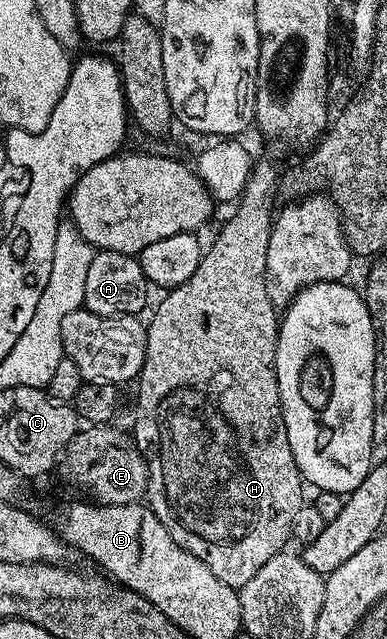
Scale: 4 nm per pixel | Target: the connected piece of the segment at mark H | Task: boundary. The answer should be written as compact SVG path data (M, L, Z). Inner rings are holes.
M262 161L259 165L257 162L251 168L244 191L233 206L234 214L223 223L222 230L214 237L214 242L208 245L203 252L196 271L192 271L189 279L163 296L166 298L159 303L154 318L148 321L146 354L142 369L136 378L138 406L134 409L132 436L150 472L150 482L146 488L148 507L154 512L156 519L160 519L164 527L168 527L168 535L172 535L172 539L176 539L176 543L180 543L184 551L196 555L196 559L200 559L200 563L204 563L204 567L208 567L208 571L212 571L212 575L216 575L220 583L228 583L228 587L236 590L241 589L244 583L248 583L248 579L252 579L252 575L256 575L256 571L260 571L260 567L264 567L268 559L272 559L277 553L287 548L286 541L291 540L296 511L299 511L304 504L302 473L296 467L296 459L288 443L288 431L282 414L280 387L276 379L276 343L278 342L280 313L274 308L272 299L268 299L268 287L266 286L266 248L270 238L272 216L276 211L274 189L276 193L279 181L280 169L278 173L277 167L270 161Z

